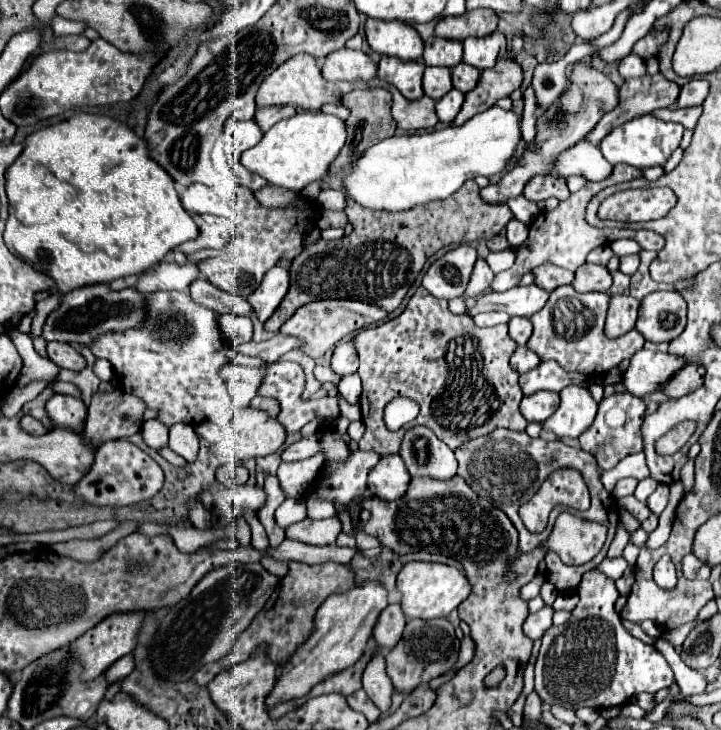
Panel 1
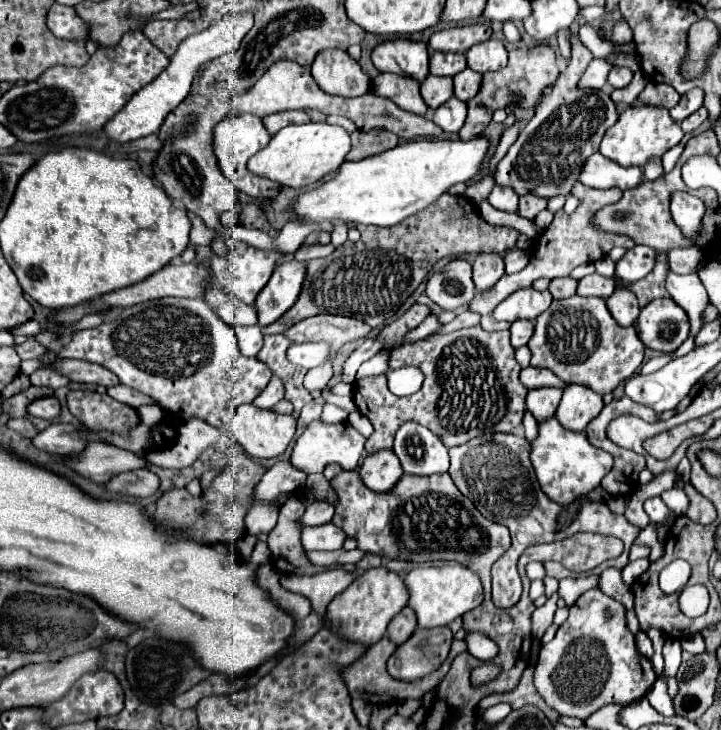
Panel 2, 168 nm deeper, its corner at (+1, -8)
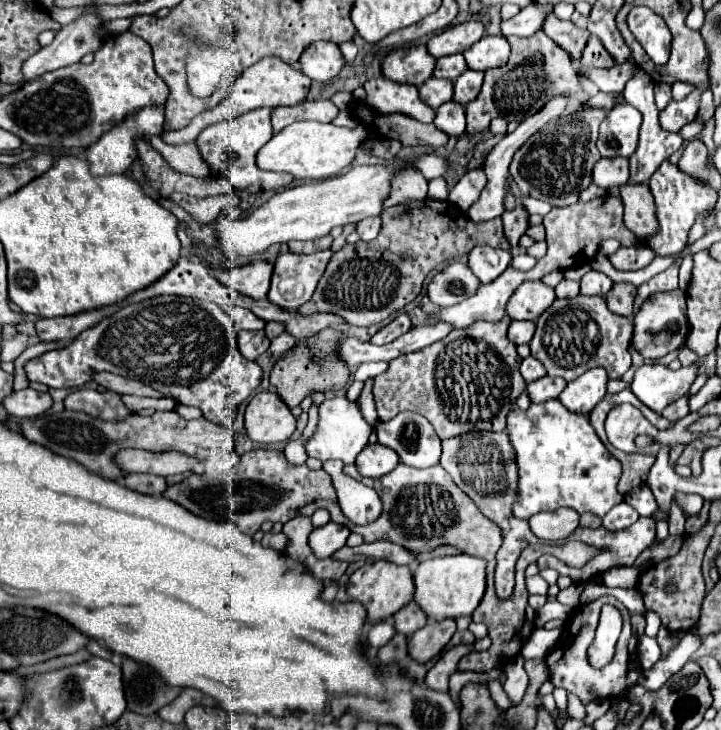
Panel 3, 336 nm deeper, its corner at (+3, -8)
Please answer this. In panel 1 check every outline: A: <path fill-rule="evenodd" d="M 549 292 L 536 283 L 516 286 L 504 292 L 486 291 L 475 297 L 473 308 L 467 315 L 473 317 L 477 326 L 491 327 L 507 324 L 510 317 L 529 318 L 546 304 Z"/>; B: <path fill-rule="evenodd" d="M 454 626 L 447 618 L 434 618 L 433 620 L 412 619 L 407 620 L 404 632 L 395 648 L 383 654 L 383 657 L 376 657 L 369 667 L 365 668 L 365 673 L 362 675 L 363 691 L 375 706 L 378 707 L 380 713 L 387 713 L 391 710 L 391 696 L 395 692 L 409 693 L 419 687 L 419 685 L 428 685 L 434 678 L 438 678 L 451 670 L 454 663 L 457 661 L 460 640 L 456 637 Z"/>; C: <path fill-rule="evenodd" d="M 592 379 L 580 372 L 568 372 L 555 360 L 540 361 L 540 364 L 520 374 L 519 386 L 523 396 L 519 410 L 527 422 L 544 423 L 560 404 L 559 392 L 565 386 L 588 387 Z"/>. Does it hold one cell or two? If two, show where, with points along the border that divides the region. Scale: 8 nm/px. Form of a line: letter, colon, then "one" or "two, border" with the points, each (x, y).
A: two, border (510, 316), (505, 312), (493, 311), (480, 312), (473, 317)
B: two, border (383, 656), (385, 672), (396, 691)
C: two, border (558, 392), (550, 389), (541, 389), (525, 396)

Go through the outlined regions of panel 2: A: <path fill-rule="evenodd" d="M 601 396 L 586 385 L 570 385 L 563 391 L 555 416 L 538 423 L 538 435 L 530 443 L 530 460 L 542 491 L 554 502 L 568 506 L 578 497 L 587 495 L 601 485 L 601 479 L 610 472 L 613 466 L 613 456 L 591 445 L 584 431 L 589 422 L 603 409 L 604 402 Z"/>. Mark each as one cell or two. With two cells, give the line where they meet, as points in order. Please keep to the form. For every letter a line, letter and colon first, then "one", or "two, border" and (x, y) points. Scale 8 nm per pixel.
A: two, border (555, 416), (555, 419), (562, 427), (572, 431), (583, 431)

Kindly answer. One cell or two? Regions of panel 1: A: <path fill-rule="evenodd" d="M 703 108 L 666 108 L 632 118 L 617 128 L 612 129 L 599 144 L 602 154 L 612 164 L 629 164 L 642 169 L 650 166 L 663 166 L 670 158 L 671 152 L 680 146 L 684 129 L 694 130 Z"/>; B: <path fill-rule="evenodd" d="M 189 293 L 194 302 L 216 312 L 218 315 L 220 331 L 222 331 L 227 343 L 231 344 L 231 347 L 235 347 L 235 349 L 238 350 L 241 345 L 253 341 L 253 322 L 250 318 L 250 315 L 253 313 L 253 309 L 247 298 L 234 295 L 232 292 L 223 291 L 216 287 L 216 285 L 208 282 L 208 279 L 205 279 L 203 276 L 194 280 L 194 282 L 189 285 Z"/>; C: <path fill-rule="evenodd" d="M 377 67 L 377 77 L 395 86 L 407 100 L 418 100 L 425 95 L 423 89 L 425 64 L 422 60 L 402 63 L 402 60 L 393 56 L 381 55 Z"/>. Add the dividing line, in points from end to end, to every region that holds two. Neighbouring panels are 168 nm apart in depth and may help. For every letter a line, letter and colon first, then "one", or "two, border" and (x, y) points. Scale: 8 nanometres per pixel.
A: two, border (651, 113), (658, 118), (675, 121), (684, 128)
B: two, border (218, 315), (228, 312), (249, 317)
C: one

